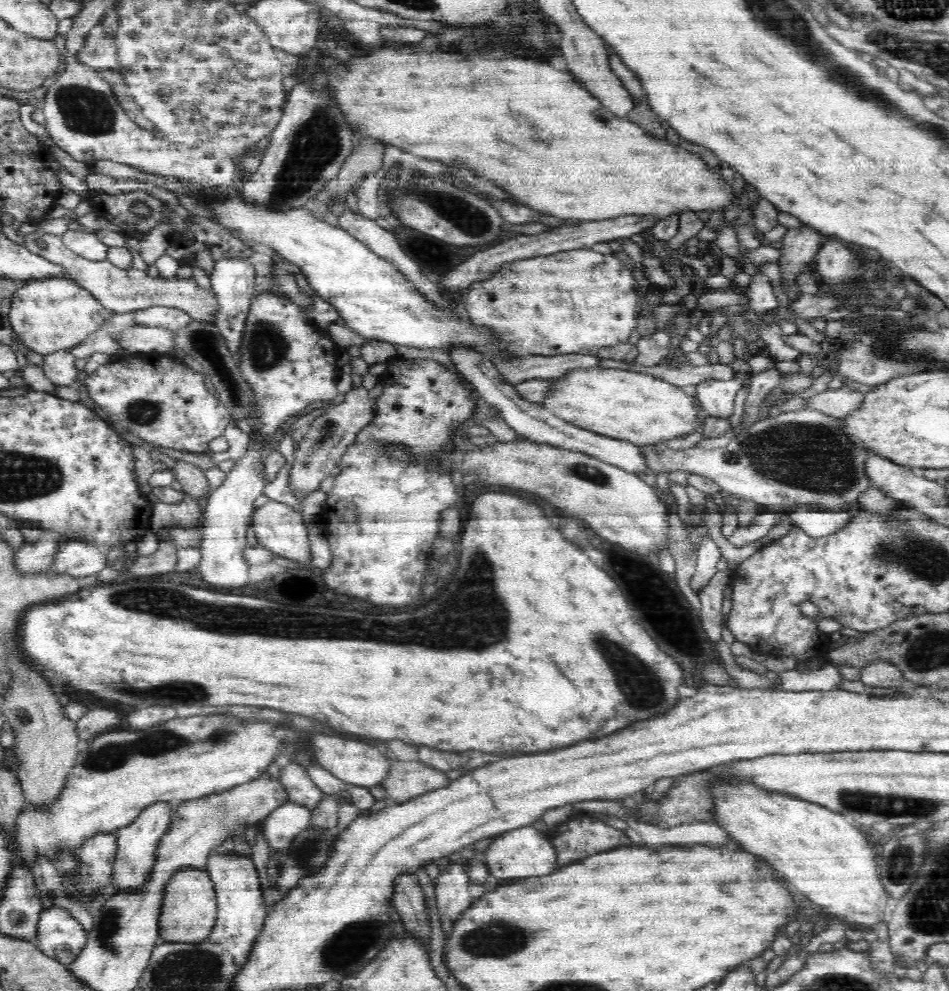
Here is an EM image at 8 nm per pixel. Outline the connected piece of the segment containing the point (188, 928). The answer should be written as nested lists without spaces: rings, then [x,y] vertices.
[[[184,868],[173,874],[172,880],[165,886],[165,896],[162,897],[159,916],[159,938],[161,942],[202,942],[210,936],[217,921],[218,903],[214,883],[210,873],[203,869]]]

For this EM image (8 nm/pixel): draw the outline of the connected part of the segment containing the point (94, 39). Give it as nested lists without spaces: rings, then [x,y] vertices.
[[[99,23],[92,27],[85,37],[84,48],[75,54],[77,61],[96,70],[105,68],[117,70],[120,58],[114,35],[108,36]]]

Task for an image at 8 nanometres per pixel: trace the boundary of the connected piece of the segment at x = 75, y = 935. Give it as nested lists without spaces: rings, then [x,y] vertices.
[[[62,907],[43,909],[37,924],[37,947],[50,958],[70,964],[88,942],[80,922]]]

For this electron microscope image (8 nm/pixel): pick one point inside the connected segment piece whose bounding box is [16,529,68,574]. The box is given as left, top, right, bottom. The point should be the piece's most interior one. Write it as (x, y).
(39, 555)

